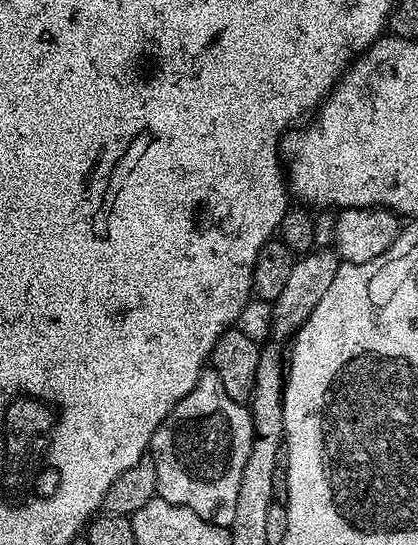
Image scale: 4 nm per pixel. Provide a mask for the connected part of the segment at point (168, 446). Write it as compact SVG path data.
M212 369L202 371L195 387L171 409L171 413L167 413L149 442L148 454L155 461L157 495L163 501L171 501L171 505L183 505L191 509L191 513L199 513L203 521L232 528L235 501L239 498L239 481L243 481L243 465L247 465L247 457L251 457L253 436L253 416L248 406L227 397L227 389L223 389L219 373Z

